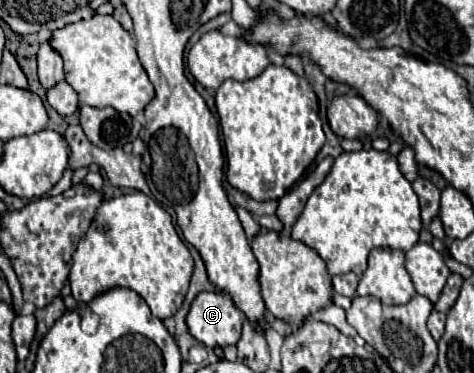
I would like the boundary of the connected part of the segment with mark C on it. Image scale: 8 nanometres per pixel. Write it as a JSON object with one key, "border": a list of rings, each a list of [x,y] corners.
{"border":[[[201,291],[187,313],[189,333],[207,347],[235,345],[241,337],[243,311],[225,293]]]}

